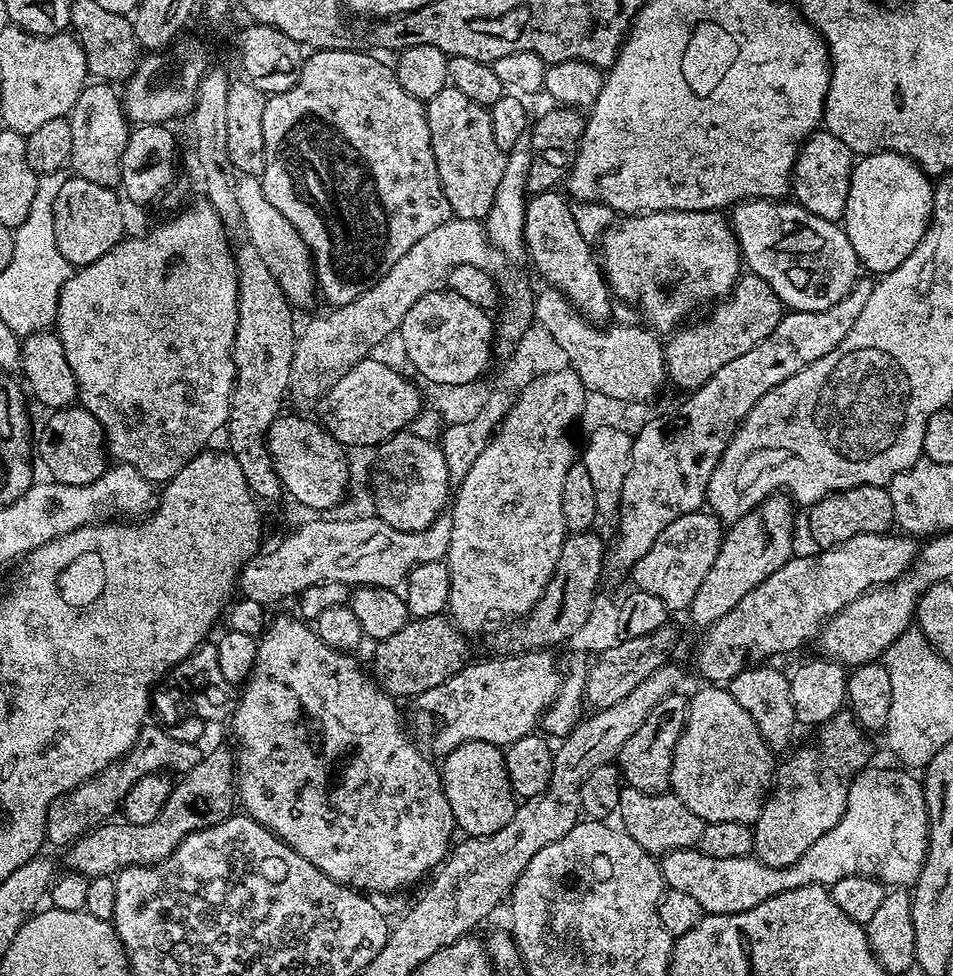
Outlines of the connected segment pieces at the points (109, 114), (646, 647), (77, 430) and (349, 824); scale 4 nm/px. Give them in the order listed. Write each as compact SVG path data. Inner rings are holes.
M88 82L78 94L70 115L67 117L71 131L71 147L69 154L70 168L73 173L86 182L94 182L97 186L116 188L122 178L122 150L126 150L126 142L130 131L130 121L124 115L124 105L111 83Z
M665 626L638 638L626 636L617 641L617 644L610 645L605 652L598 653L596 661L592 665L589 663L586 668L588 677L584 687L584 698L596 710L621 701L640 682L649 678L650 674L669 663L671 656L668 655L676 648L676 632L672 626Z
M83 406L57 408L38 432L38 456L44 459L44 468L57 484L86 486L97 480L110 464L106 451L104 428Z
M295 615L292 616L276 616L267 621L264 632L258 638L256 645L256 657L254 658L254 666L252 667L252 673L248 676L248 679L244 681L242 685L242 691L238 696L238 703L236 705L236 712L232 715L230 721L230 727L232 732L236 735L236 744L234 743L234 772L238 777L238 800L242 805L244 804L243 811L247 815L251 816L252 819L257 820L259 824L263 824L265 828L268 828L272 832L275 832L284 843L289 844L295 852L302 854L302 858L306 858L306 862L310 862L314 866L318 866L318 870L322 870L322 874L326 874L330 879L337 880L339 884L349 885L365 894L376 894L372 892L396 892L399 888L408 888L411 884L416 884L424 875L427 877L429 874L435 873L439 869L440 865L444 863L446 857L450 852L450 845L453 843L452 832L457 831L456 819L454 814L450 810L450 802L446 798L444 793L444 782L442 779L442 772L439 767L436 768L431 764L430 761L424 757L425 749L421 747L419 743L411 735L408 736L404 733L404 724L406 728L406 720L400 717L400 708L395 699L389 696L379 684L376 683L375 679L370 675L369 669L364 668L355 660L355 655L347 652L339 652L338 650L326 646L326 642L322 642L322 638L316 633L315 627L309 626L303 619L297 618Z

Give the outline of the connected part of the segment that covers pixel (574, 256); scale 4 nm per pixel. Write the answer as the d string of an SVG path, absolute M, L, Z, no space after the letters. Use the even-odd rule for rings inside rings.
M559 191L537 192L528 196L526 206L526 218L524 219L524 242L527 255L532 256L532 264L540 271L544 282L556 288L563 296L576 307L576 311L587 320L604 322L604 319L612 312L614 296L610 291L606 274L602 269L601 261L592 253L593 245L582 236L577 223L571 213L572 204L564 196L559 196Z

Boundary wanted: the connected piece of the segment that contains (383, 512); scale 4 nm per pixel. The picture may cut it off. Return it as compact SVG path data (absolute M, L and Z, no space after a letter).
M404 429L377 447L376 464L372 472L372 496L374 498L374 514L388 526L396 530L417 532L426 529L443 513L447 507L452 485L449 478L446 458L442 447L431 437L411 429Z

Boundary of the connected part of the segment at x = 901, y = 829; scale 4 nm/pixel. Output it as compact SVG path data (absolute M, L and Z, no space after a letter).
M869 766L863 772L857 774L856 779L848 787L848 801L846 810L834 826L834 830L826 830L798 862L794 862L785 868L771 868L762 861L752 856L742 858L710 858L710 854L701 852L699 847L683 848L666 852L659 857L660 873L664 875L664 883L668 888L683 890L690 894L708 914L738 914L742 910L750 910L766 898L774 898L786 890L794 890L798 886L810 886L811 884L823 884L831 886L843 876L875 876L883 880L888 886L912 886L915 885L918 874L924 865L924 859L928 853L928 811L924 801L924 789L921 781L911 776L911 771L903 767L875 768Z

